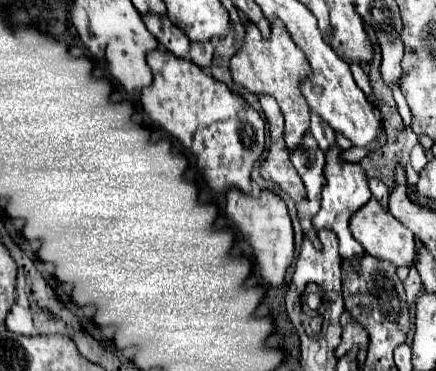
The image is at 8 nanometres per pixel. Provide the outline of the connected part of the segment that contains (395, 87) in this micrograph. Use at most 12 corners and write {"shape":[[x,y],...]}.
{"shape":[[392,83],[392,95],[398,113],[406,125],[410,125],[408,103],[398,83]]}

